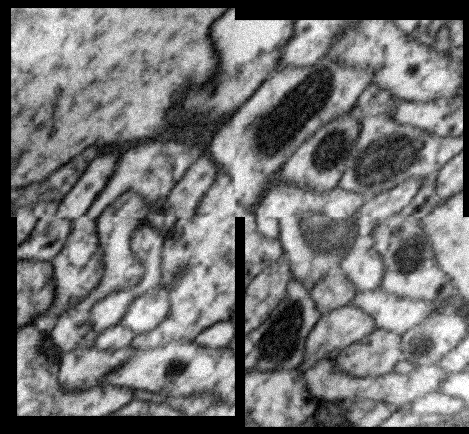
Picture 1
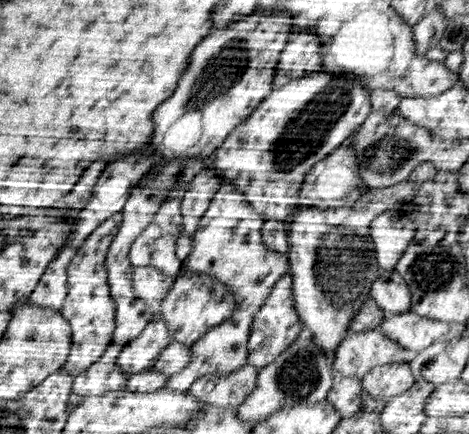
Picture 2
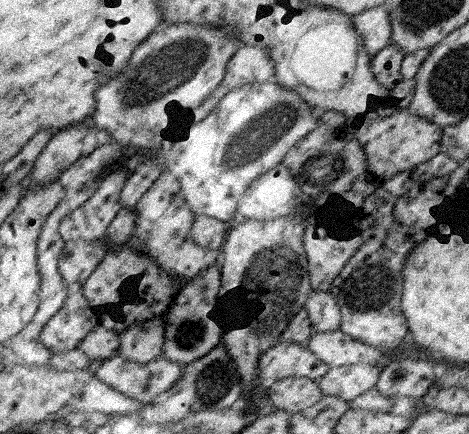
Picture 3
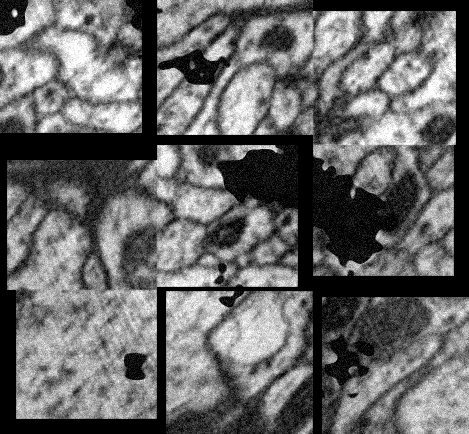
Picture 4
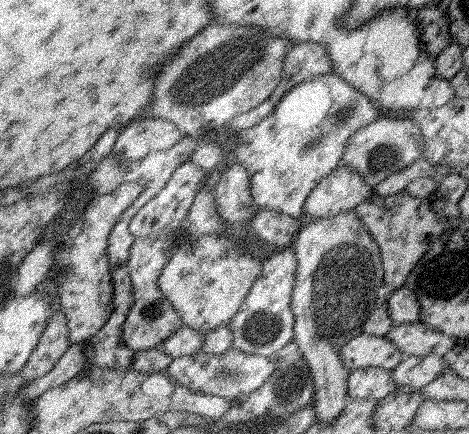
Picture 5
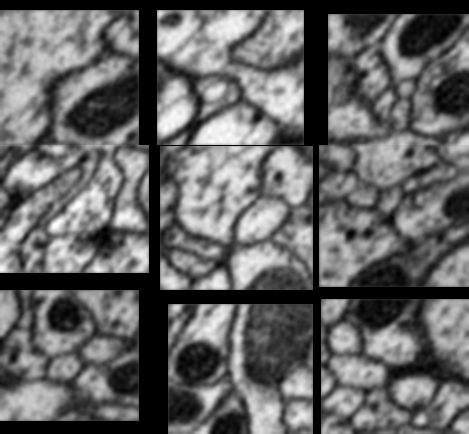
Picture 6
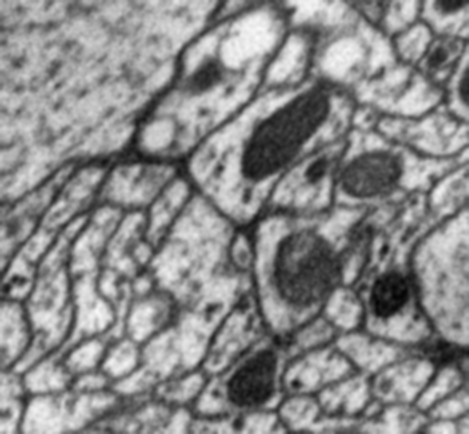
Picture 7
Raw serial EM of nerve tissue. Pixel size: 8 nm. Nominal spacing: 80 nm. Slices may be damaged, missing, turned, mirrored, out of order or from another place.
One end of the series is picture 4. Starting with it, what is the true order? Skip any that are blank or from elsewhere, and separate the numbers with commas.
4, 1, 7, 2, 3, 5, 6

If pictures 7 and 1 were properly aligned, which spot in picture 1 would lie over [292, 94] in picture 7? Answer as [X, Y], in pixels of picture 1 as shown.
[296, 82]

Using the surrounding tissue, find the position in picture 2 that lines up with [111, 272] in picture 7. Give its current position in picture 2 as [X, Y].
[148, 270]

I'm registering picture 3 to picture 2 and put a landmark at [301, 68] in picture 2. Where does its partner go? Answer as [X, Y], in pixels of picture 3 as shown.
[258, 71]

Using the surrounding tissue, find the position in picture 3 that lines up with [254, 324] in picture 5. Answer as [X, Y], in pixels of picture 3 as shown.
[181, 330]

